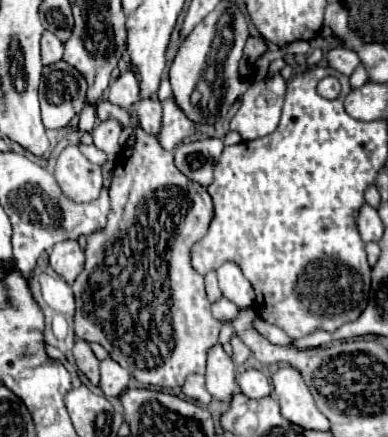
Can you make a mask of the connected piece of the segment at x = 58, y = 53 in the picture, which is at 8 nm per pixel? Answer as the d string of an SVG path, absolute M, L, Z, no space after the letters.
M44 32L42 34L42 64L54 64L54 62L60 62L62 60L62 54L64 54L64 44L52 34L52 32Z

